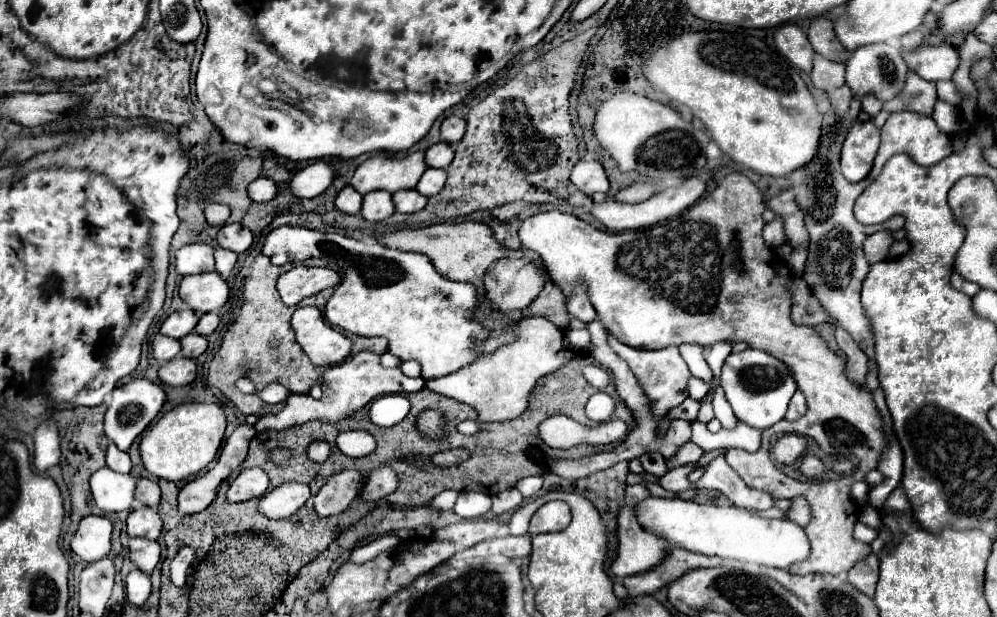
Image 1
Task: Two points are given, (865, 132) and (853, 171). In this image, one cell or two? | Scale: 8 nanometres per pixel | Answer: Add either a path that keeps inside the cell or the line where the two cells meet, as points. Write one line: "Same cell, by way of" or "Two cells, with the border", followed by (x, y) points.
Same cell, by way of (849, 140)

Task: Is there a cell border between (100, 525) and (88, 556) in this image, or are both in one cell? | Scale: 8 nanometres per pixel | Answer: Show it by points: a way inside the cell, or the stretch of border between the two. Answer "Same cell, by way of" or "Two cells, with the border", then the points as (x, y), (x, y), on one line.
Same cell, by way of (92, 541)

